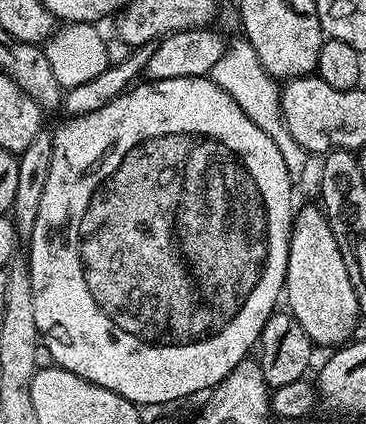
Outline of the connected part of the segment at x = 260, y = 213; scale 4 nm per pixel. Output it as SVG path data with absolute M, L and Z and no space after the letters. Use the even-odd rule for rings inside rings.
M212 77L203 78L176 78L175 80L145 80L142 86L134 85L125 90L117 98L107 103L105 107L99 108L90 114L83 114L77 117L66 117L65 123L58 130L52 131L53 136L53 155L51 156L50 171L47 173L47 184L43 188L43 196L39 203L38 216L35 219L33 235L27 241L29 254L27 253L27 263L29 266L29 276L31 278L31 292L33 293L33 303L35 304L35 324L40 341L49 349L49 354L54 363L67 372L75 372L88 382L99 384L127 400L136 402L138 407L161 406L164 402L177 402L180 398L189 398L192 394L197 394L200 390L204 392L212 391L213 387L218 386L226 376L233 371L245 358L250 357L249 349L256 347L261 341L261 333L267 324L267 320L278 309L277 297L282 297L285 288L285 273L287 272L287 260L289 259L289 238L293 234L293 220L295 217L295 205L293 206L293 186L295 179L287 172L287 164L283 164L283 156L279 152L279 147L219 84L213 82Z

